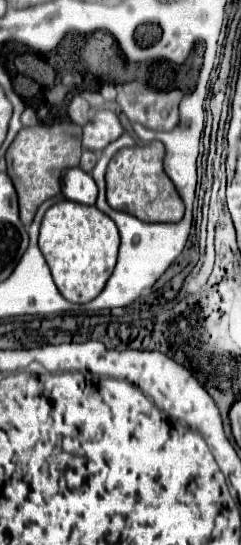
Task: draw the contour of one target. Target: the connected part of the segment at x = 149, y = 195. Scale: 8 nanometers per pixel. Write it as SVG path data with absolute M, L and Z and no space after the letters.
M152 140L144 146L122 148L114 154L106 170L106 200L114 210L128 212L142 222L178 222L184 216L184 204L162 168L164 144Z

